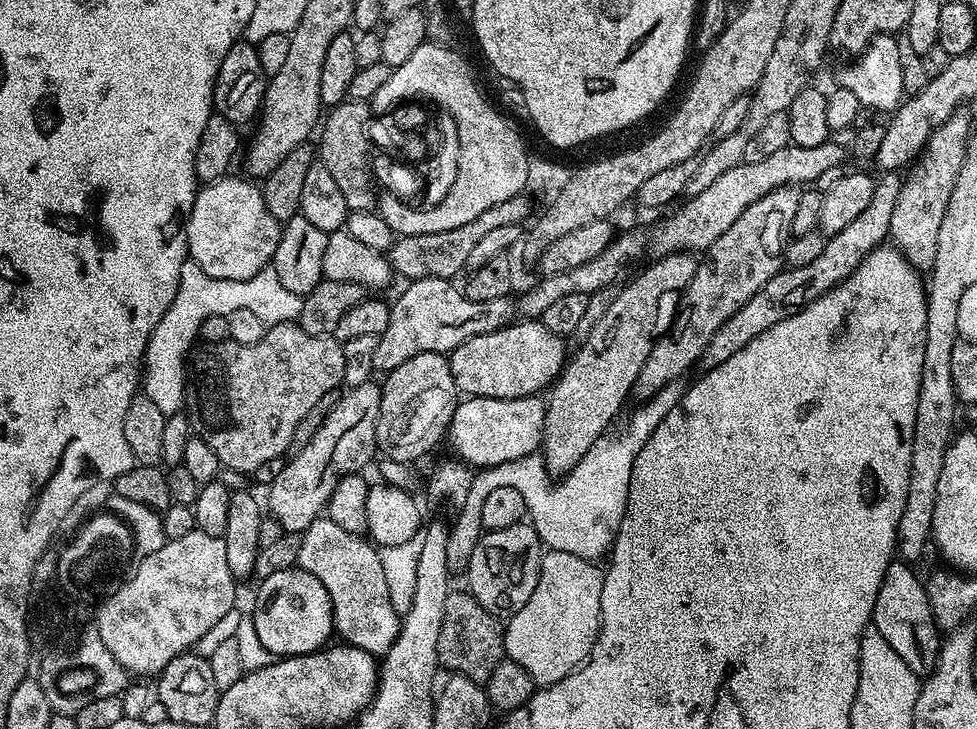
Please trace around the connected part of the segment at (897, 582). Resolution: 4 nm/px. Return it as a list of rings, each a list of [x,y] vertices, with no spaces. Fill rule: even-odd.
[[[893,562],[886,570],[886,574],[882,578],[882,586],[878,590],[878,598],[874,602],[871,627],[876,628],[878,634],[882,634],[882,638],[886,638],[886,642],[890,642],[890,646],[897,652],[898,658],[902,658],[902,662],[906,662],[906,666],[910,666],[910,670],[914,670],[916,676],[927,678],[936,669],[936,663],[940,658],[942,632],[937,628],[936,619],[930,610],[925,581],[919,580],[912,568],[915,567],[908,562]]]

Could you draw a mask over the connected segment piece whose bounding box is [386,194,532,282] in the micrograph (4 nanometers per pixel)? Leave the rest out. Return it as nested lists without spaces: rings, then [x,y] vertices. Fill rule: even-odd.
[[[521,194],[514,198],[506,198],[506,202],[498,202],[498,206],[490,206],[490,210],[478,214],[478,218],[472,219],[471,222],[466,222],[454,230],[442,230],[442,234],[399,237],[386,253],[388,261],[392,264],[393,273],[397,277],[405,276],[405,281],[408,282],[421,280],[427,276],[443,280],[456,278],[460,271],[463,273],[468,268],[470,250],[474,250],[474,245],[488,231],[511,224],[523,225],[529,219],[528,211],[531,210],[532,204],[526,197],[527,195]]]

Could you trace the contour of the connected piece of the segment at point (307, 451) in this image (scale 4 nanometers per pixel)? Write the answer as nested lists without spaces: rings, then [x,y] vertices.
[[[376,382],[348,388],[330,410],[326,422],[318,426],[318,434],[314,434],[310,446],[306,446],[302,454],[292,456],[282,474],[266,488],[267,511],[268,508],[272,511],[271,519],[278,521],[285,533],[302,534],[314,521],[321,519],[330,494],[334,494],[334,486],[338,486],[343,476],[363,473],[372,455],[377,455],[376,427],[382,406],[380,389],[381,385]]]

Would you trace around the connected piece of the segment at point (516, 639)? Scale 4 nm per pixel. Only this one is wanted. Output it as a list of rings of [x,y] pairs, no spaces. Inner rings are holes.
[[[545,551],[540,557],[538,586],[534,586],[534,594],[530,594],[526,606],[522,606],[518,614],[507,617],[504,624],[504,655],[507,659],[518,662],[518,666],[522,666],[526,674],[530,674],[533,685],[547,686],[554,682],[562,682],[562,678],[566,678],[580,667],[592,652],[600,633],[604,585],[604,572],[596,567],[593,561],[578,558],[578,554]]]

